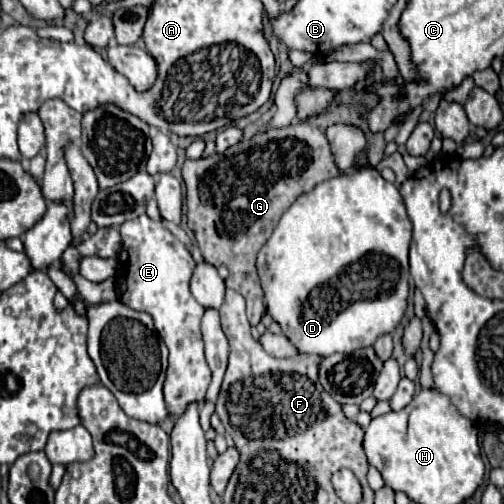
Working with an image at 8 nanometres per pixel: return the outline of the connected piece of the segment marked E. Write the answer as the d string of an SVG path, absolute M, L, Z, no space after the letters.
M146 213L124 223L120 227L120 235L122 249L118 253L116 269L118 297L130 309L148 313L154 319L154 327L170 351L166 381L162 387L164 401L168 415L178 417L190 403L202 403L210 385L210 367L204 357L204 343L200 335L204 307L200 307L190 291L196 261L186 245L174 237L162 221L150 219Z

